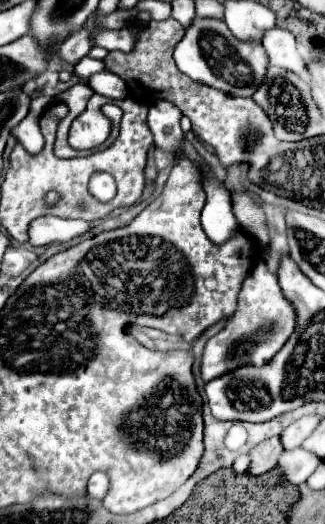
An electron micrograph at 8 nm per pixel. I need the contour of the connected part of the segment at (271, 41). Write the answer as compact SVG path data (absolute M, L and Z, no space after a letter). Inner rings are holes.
M282 28L268 30L268 34L264 34L262 46L264 46L266 52L268 52L270 64L280 66L280 68L284 68L284 70L292 70L292 72L294 72L296 76L300 76L300 78L308 78L306 60L300 56L292 32L282 30Z

